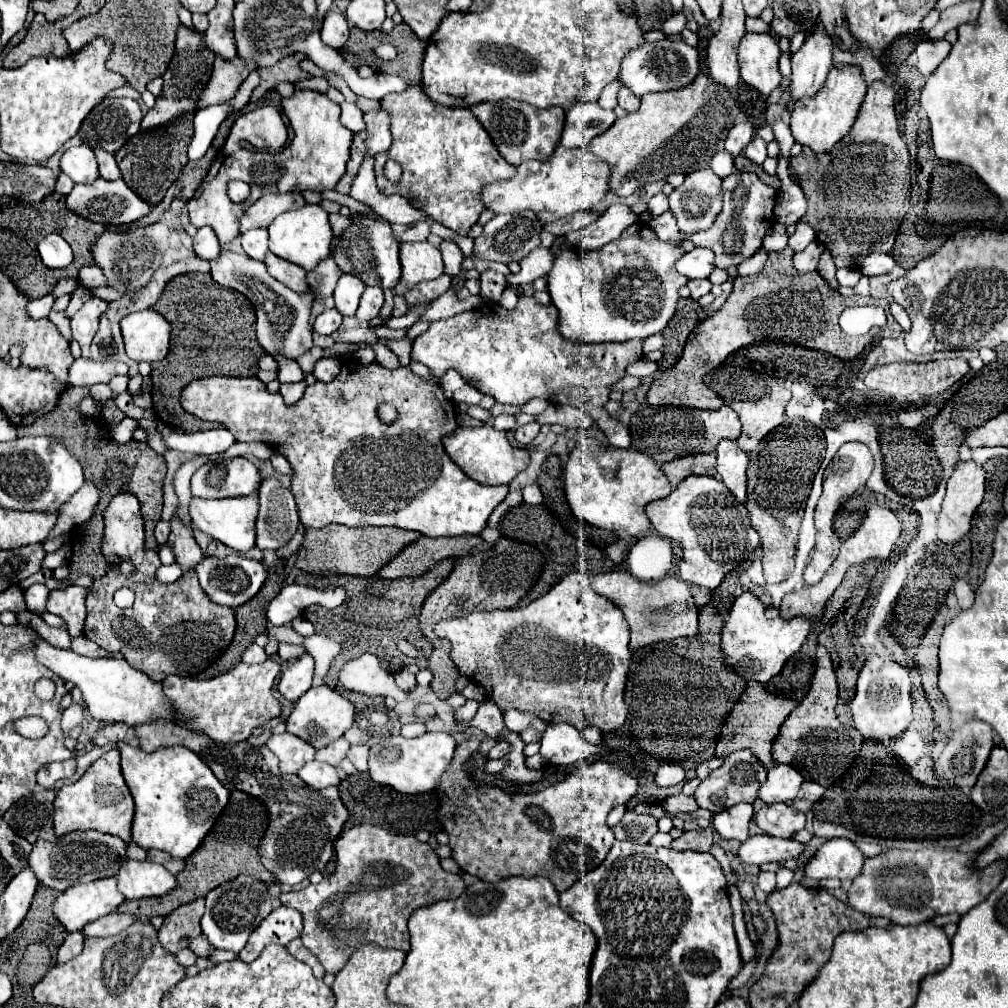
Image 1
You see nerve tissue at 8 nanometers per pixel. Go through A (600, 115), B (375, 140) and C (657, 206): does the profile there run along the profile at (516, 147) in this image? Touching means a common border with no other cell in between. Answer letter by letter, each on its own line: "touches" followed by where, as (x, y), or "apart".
A: touches (562, 128)
B: apart
C: apart

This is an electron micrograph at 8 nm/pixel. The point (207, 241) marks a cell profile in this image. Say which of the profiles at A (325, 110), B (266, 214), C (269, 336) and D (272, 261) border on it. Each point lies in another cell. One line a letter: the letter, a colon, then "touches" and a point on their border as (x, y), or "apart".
A: touches (213, 230)
B: apart
C: touches (217, 257)
D: apart

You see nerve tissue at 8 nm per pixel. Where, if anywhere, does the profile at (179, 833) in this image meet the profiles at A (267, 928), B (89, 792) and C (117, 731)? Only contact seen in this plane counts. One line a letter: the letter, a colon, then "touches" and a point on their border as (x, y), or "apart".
A: apart
B: touches (128, 789)
C: touches (126, 743)

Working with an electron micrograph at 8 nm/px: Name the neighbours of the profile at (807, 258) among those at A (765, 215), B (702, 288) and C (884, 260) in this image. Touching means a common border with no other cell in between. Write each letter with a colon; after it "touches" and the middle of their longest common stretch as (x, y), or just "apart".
A: apart
B: apart
C: apart

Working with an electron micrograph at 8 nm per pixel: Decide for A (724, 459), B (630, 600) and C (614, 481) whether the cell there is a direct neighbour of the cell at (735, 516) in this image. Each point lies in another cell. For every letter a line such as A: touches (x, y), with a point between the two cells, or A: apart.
A: touches (731, 493)
B: touches (684, 581)
C: touches (653, 501)

